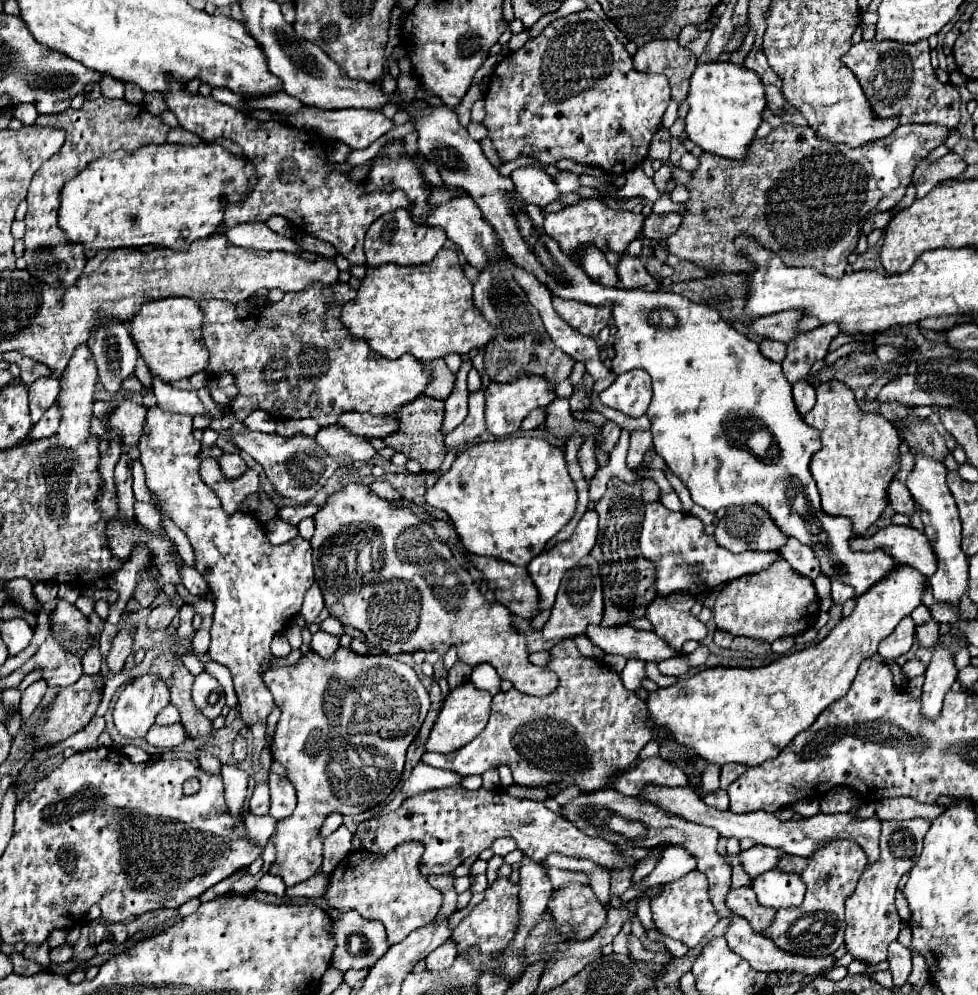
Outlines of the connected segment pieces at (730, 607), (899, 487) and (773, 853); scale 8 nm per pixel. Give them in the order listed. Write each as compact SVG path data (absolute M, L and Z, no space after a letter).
M784 559L770 569L732 579L714 603L714 621L720 631L734 637L750 637L772 643L780 637L796 637L814 627L820 615L820 601L808 577L800 577Z
M892 479L892 485L888 487L888 505L890 505L896 513L904 513L904 515L912 515L914 509L916 509L910 491L908 491L906 485L900 483L898 479Z
M754 845L748 851L740 851L738 857L740 857L742 869L750 877L750 881L754 881L760 873L770 871L776 865L780 855L782 855L780 849L772 849L772 847L766 847L766 845Z

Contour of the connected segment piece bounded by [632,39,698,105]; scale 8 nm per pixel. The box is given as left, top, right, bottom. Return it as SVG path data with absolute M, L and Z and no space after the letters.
M676 39L650 41L648 45L638 47L632 61L636 65L636 71L666 75L672 87L672 101L680 105L686 99L690 75L698 59L690 49L680 47Z

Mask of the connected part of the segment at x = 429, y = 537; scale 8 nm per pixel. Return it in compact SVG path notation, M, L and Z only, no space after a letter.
M348 483L344 489L336 491L336 493L332 493L332 495L328 497L326 505L322 505L320 511L314 515L314 521L316 521L316 531L314 531L314 537L310 539L310 543L312 543L312 549L314 549L314 553L316 553L316 557L314 557L314 575L316 575L316 583L320 585L320 591L322 591L322 595L324 595L324 601L326 601L326 607L328 607L330 615L332 615L334 619L338 619L342 625L350 625L350 627L360 629L372 645L378 645L378 647L380 647L382 651L386 651L386 653L400 653L400 651L410 651L410 653L414 653L414 651L418 651L418 649L424 649L424 651L440 651L440 653L444 655L446 649L456 643L456 647L458 647L458 659L460 659L460 661L464 661L464 663L468 663L468 665L490 663L490 665L498 671L500 679L512 681L512 685L514 685L518 691L522 691L522 693L540 695L540 697L542 697L542 695L548 695L548 693L552 693L552 691L556 689L556 685L558 685L556 675L554 675L552 671L548 671L548 669L544 669L544 667L540 669L540 667L536 667L536 665L532 665L532 663L528 661L526 639L524 639L524 635L520 635L520 633L512 627L510 611L508 611L504 605L500 605L500 603L494 603L494 609L492 609L492 603L488 603L488 601L480 595L478 585L474 585L472 577L468 575L468 571L466 571L466 567L464 567L464 561L458 561L458 559L452 555L452 551L450 551L444 543L438 541L438 537L436 537L434 531L432 531L432 527L430 527L428 523L420 521L412 511L408 511L408 509L392 509L388 501L384 501L384 499L376 497L374 493L370 493L370 489L368 489L366 485Z

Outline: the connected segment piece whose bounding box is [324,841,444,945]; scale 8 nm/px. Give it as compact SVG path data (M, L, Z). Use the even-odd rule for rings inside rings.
M406 841L402 845L396 847L394 853L386 855L386 857L378 857L378 859L372 859L368 855L368 851L360 851L360 853L354 853L354 857L348 857L344 859L332 873L330 877L330 887L324 895L326 903L334 909L356 909L364 919L376 919L376 921L382 921L384 927L386 927L386 933L388 933L388 943L394 945L394 943L400 943L404 941L412 931L428 925L434 921L434 917L438 915L440 907L442 907L442 893L434 887L428 885L426 877L420 875L418 871L418 861L420 861L420 855L422 855L424 847L422 843L418 841Z

